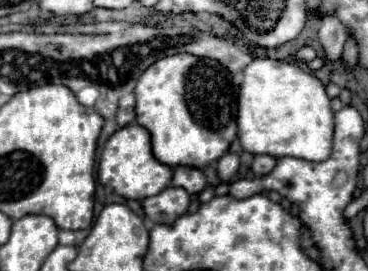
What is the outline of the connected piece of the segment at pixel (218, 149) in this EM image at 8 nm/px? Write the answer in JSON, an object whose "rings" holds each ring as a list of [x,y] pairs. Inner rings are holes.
{"rings":[[[189,53],[163,57],[141,75],[135,87],[135,97],[137,123],[151,133],[153,155],[163,165],[193,165],[203,169],[209,163],[219,161],[229,151],[231,141],[237,137],[237,85],[231,81],[229,71],[215,59],[201,59]]]}

